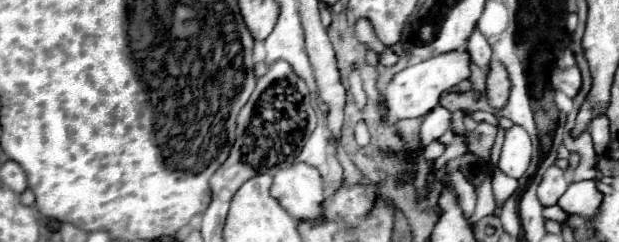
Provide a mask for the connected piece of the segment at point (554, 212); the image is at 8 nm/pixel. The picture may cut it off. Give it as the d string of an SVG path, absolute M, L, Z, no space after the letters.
M551 205L551 207L543 207L543 215L547 219L555 219L559 223L565 223L567 221L567 213L559 207L559 205Z

